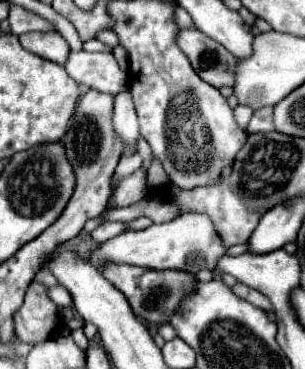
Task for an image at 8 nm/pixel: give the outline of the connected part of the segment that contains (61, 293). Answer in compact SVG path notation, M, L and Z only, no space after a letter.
M54 286L54 288L48 290L48 294L50 294L50 298L52 298L58 306L68 306L68 308L74 306L72 296L70 296L70 292L68 292L64 286Z

